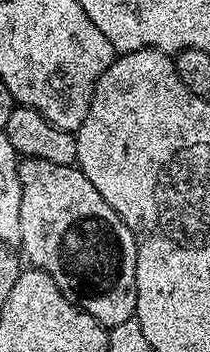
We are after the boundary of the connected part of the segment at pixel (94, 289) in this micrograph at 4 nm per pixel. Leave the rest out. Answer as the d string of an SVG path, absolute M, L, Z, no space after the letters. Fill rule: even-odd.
M24 158L18 164L21 198L19 199L19 231L21 240L19 249L29 256L28 264L34 269L47 271L55 279L55 287L71 303L75 303L87 315L91 315L99 324L112 327L127 323L137 311L137 292L135 291L135 259L137 248L135 239L123 223L123 219L95 191L91 179L73 165L47 163L47 159Z

